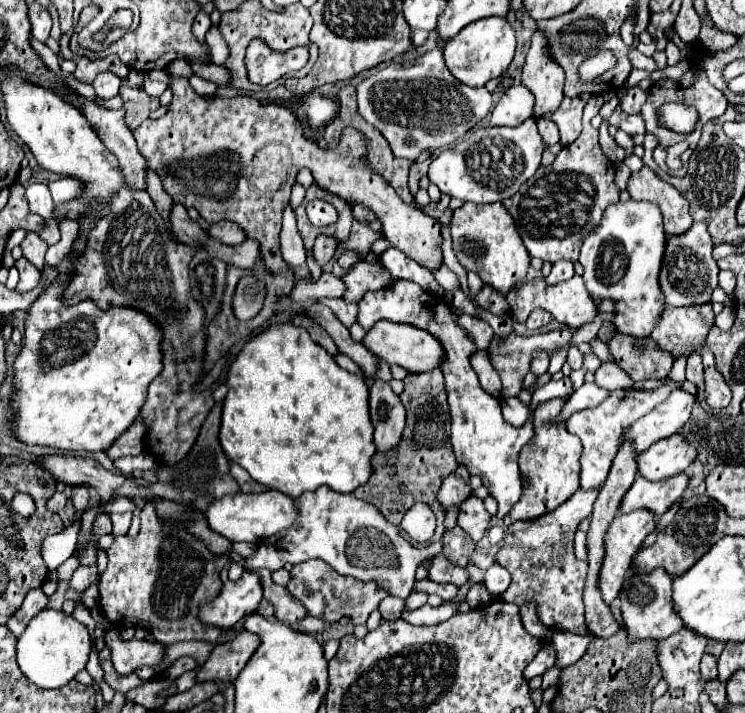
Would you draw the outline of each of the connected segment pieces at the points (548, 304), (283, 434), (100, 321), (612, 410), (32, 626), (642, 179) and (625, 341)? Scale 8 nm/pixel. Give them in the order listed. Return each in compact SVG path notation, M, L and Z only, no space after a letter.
M574 276L572 280L558 284L558 286L548 286L544 280L522 282L518 288L512 288L512 292L508 292L506 300L510 302L510 316L514 322L526 322L530 312L536 308L548 310L560 324L566 324L566 326L582 326L586 322L592 322L598 316L596 304L586 292L582 276Z
M292 322L270 324L252 336L226 372L228 394L222 406L220 444L230 462L240 464L248 474L280 492L298 498L306 490L330 486L336 492L352 492L370 476L370 458L376 452L368 414L368 386L362 378L340 368L324 348L320 348L306 328Z
M48 290L42 292L30 308L30 316L26 320L26 332L24 332L24 348L14 362L14 384L16 384L18 392L12 396L12 408L16 412L12 428L14 428L16 436L26 444L52 446L58 450L88 450L88 452L108 450L136 422L136 416L140 416L140 408L146 402L150 382L162 372L162 348L160 348L162 336L164 336L164 332L160 330L158 322L152 320L150 316L144 316L144 312L140 312L136 308L110 306L108 310L102 312L92 300L82 300L76 306L66 308L66 306L62 306L62 302L58 304L56 300L52 300L52 294L48 294Z
M666 376L662 380L662 386L658 386L658 388L650 388L650 390L636 390L636 388L612 390L610 396L600 406L580 410L580 412L576 412L568 418L568 422L566 422L568 432L576 434L582 440L582 446L584 446L584 452L582 452L582 458L580 458L580 464L582 464L580 488L590 490L590 488L596 488L596 486L604 484L604 480L608 476L608 470L610 470L610 464L612 464L612 458L616 456L616 452L620 448L620 440L624 438L624 432L636 420L646 416L656 404L660 404L676 388L682 388L682 382L676 382L676 380Z
M46 608L38 612L18 638L18 666L38 688L62 688L86 668L92 652L92 638L84 624L62 610Z
M642 166L638 172L630 174L628 192L632 200L648 200L660 208L664 230L668 234L680 234L692 226L688 200L684 200L684 196L672 184L664 182L648 166Z
M616 334L608 348L616 364L626 370L632 380L664 378L674 364L672 352L662 350L652 336L638 338Z

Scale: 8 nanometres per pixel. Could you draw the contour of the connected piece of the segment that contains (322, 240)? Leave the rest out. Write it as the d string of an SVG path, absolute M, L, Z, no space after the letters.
M318 236L316 244L314 244L314 256L320 262L320 266L324 266L336 252L338 240L334 236Z

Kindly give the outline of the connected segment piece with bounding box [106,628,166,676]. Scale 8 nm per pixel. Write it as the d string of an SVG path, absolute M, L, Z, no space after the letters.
M110 628L106 644L112 648L112 662L118 674L130 674L140 666L158 666L164 660L166 646L148 640L124 640L116 630Z

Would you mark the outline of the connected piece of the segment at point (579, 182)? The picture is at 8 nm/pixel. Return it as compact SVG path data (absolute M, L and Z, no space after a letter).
M602 94L592 96L584 108L584 128L578 140L564 146L552 166L540 166L536 174L522 184L516 196L502 202L504 208L512 214L524 246L532 258L540 258L544 262L576 262L582 240L600 224L606 206L618 202L620 190L614 186L614 166L602 154L598 144L598 130L594 130L590 124L592 116L598 114L602 104Z

